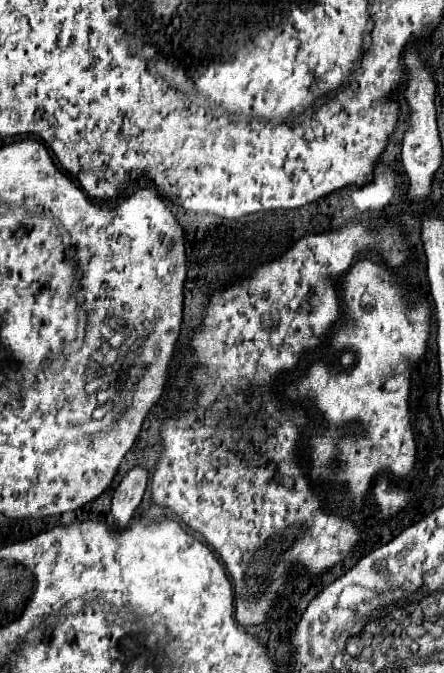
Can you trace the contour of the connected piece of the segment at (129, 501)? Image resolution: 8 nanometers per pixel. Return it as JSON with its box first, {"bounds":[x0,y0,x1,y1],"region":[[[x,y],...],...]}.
{"bounds":[111,468,147,528],"region":[[[133,468],[117,486],[117,490],[113,494],[111,514],[119,528],[125,528],[129,524],[129,520],[133,518],[135,508],[143,500],[145,488],[147,488],[147,470],[143,470],[143,468]]]}

